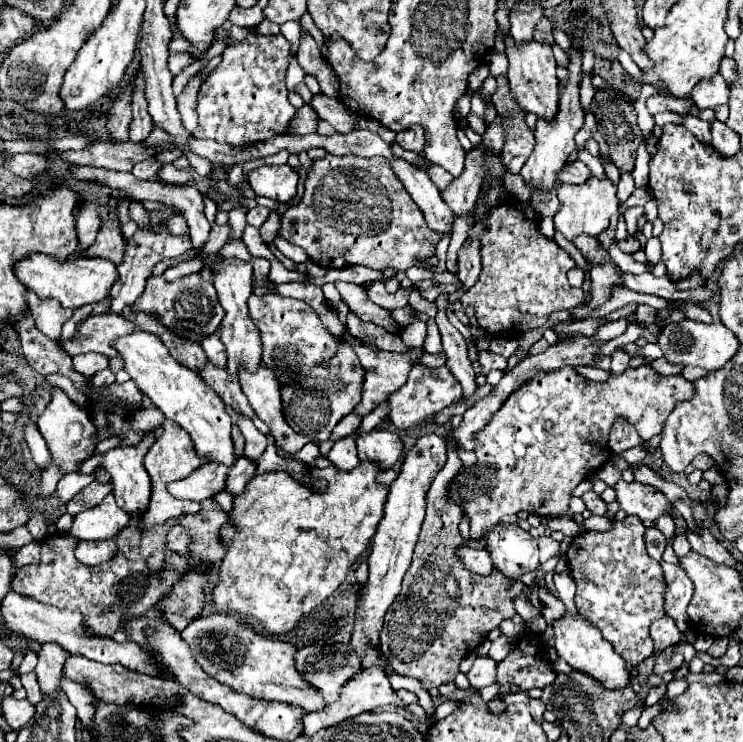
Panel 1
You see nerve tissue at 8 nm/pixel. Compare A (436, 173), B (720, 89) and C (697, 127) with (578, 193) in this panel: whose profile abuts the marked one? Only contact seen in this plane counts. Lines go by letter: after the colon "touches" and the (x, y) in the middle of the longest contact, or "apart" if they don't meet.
A: apart
B: apart
C: apart

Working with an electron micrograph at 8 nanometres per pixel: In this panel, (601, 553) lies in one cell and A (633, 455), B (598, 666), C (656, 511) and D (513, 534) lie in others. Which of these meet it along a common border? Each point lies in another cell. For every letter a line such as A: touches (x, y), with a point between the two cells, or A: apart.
A: apart
B: touches (603, 636)
C: touches (635, 516)
D: apart

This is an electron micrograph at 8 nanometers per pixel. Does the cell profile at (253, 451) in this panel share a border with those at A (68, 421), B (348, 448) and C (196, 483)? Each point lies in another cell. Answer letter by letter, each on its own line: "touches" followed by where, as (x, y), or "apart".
A: apart
B: apart
C: apart

